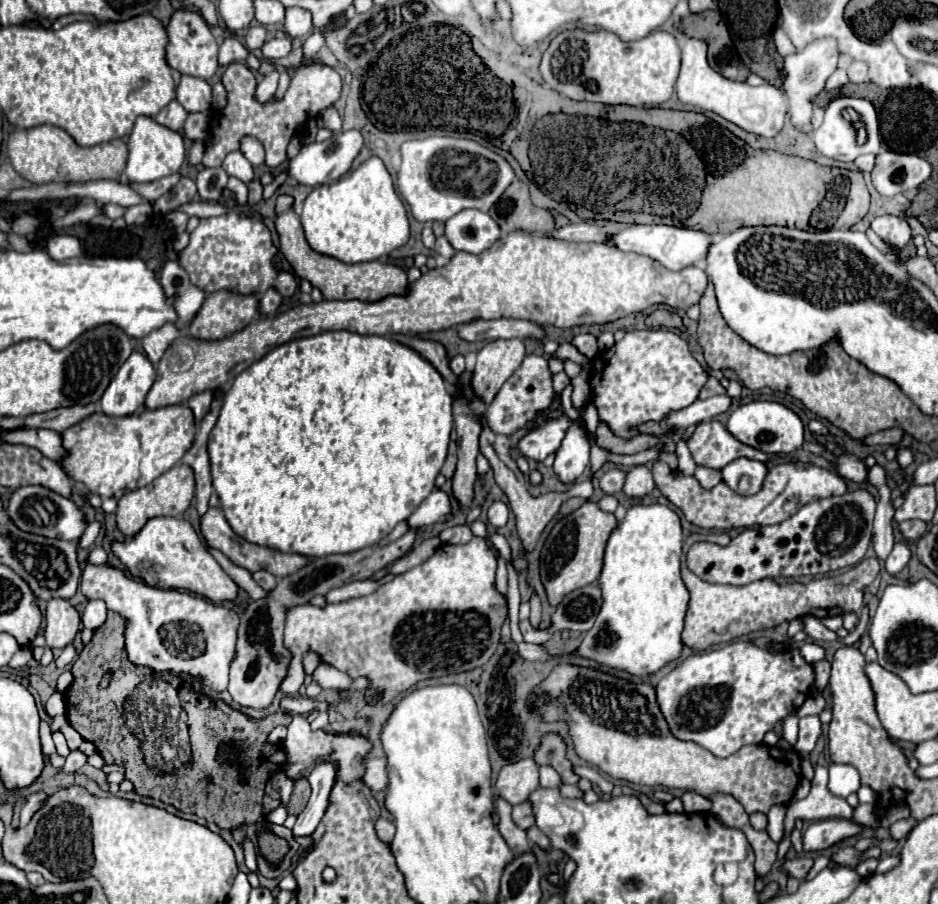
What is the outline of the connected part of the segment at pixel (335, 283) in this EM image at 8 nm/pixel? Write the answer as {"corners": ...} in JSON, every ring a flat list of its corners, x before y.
{"corners":[[280,194,276,198,276,220,274,220,276,232,278,232,278,246,282,256,290,262,296,276,308,280,312,286,320,288,326,300,380,300,390,294,404,294,408,290,406,272,398,266,384,264,384,262,362,262,362,264,344,264,332,256,324,256,314,252,306,238,304,230,300,226,300,216,294,212,294,198,288,194]]}

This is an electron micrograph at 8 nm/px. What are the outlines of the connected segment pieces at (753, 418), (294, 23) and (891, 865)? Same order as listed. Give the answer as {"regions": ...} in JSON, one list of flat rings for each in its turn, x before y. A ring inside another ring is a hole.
{"regions":[[[750,402,744,406,738,406,732,416,728,418,728,430,732,436,736,436,740,442,758,448,766,454,788,454,802,446,804,442,804,424,802,420,788,410,786,406,778,402]],[[288,8,286,18,284,18,284,28,286,28,288,36,302,38,314,28,312,14,308,10,304,10,304,8]],[[894,854,894,856,884,856,884,858,880,858,878,868,874,870,874,874,884,874,884,872,890,872,890,870,894,870,898,864,900,864,900,856,898,856,898,854]]]}

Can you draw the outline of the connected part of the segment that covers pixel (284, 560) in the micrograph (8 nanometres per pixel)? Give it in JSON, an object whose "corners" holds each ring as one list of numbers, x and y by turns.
{"corners":[[208,508,208,512,204,516,200,516,200,532,206,540,206,544,210,548,220,550,230,562,234,562,236,566,246,568,248,572,256,572,256,570,268,570,270,574,274,574,276,578,284,578,294,574,296,570,300,570,308,560,300,554,284,554,266,546,258,546,258,544,250,544,246,540,242,540,238,534,234,534,234,530,230,528,230,524,224,518,224,512,220,508]]}

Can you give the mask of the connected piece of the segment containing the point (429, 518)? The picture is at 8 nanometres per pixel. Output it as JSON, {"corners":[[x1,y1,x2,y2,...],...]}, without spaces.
{"corners":[[434,488,430,492,430,496,408,518,408,526,418,528,418,526,426,526,426,524,436,524,436,522,448,522,452,518,454,518,454,514,452,514,450,496,444,490]]}

